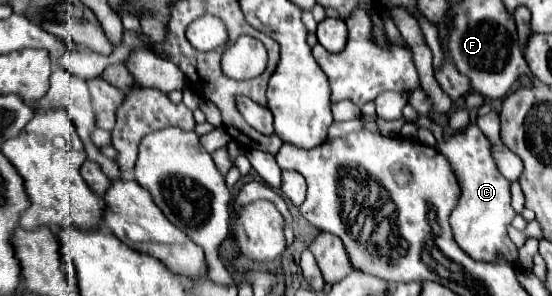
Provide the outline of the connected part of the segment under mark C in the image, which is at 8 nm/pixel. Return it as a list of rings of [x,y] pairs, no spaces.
[[[470,124],[448,142],[442,142],[438,150],[450,162],[450,168],[460,184],[460,198],[456,210],[450,214],[450,226],[456,244],[460,244],[460,248],[476,262],[496,262],[502,256],[510,266],[514,266],[516,252],[516,270],[520,272],[522,264],[518,258],[518,248],[506,234],[508,224],[516,216],[510,206],[510,182],[498,172],[494,160],[490,158],[490,144],[482,130],[476,124]]]

